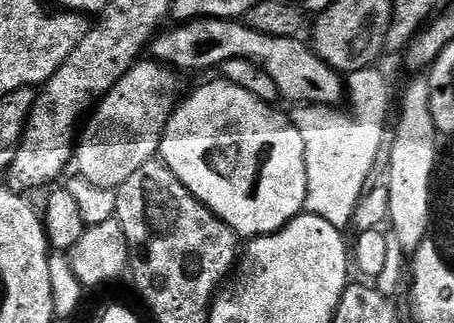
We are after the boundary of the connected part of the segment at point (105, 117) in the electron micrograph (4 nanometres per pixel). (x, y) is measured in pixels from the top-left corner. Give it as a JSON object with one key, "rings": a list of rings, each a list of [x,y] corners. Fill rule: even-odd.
{"rings":[[[157,61],[146,62],[135,63],[132,70],[102,96],[93,108],[94,116],[86,132],[83,135],[81,132],[77,140],[77,174],[96,186],[118,188],[132,177],[132,173],[136,173],[136,169],[140,169],[140,165],[159,154],[166,122],[176,106],[176,99],[173,99],[175,72]]]}

